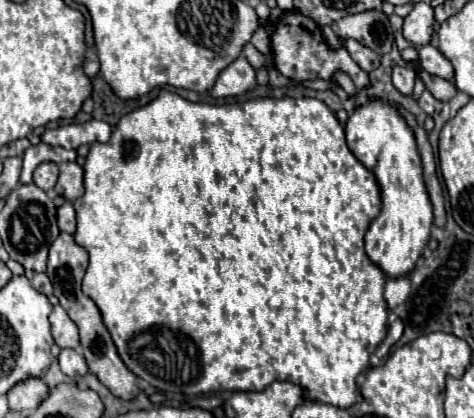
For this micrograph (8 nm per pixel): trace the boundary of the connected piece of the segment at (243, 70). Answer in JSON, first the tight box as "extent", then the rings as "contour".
{"extent":[210,55,256,99],"contour":[[[240,55],[232,65],[228,65],[216,79],[214,89],[210,91],[214,99],[222,97],[238,97],[256,87],[256,71],[246,61],[244,55]]]}

